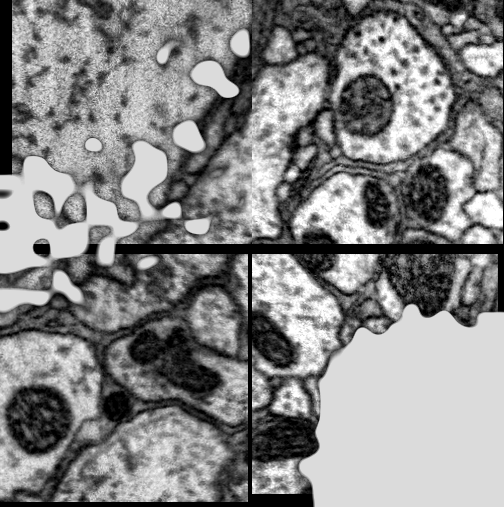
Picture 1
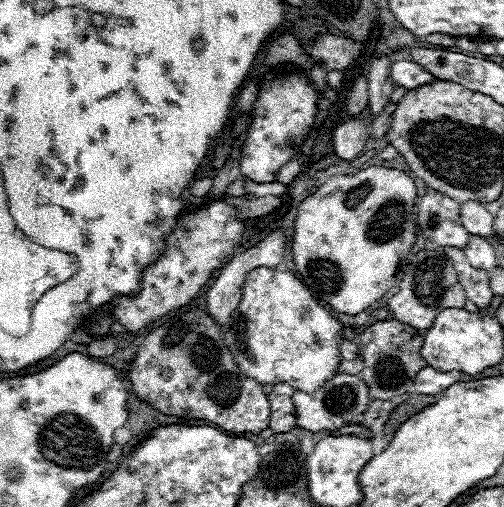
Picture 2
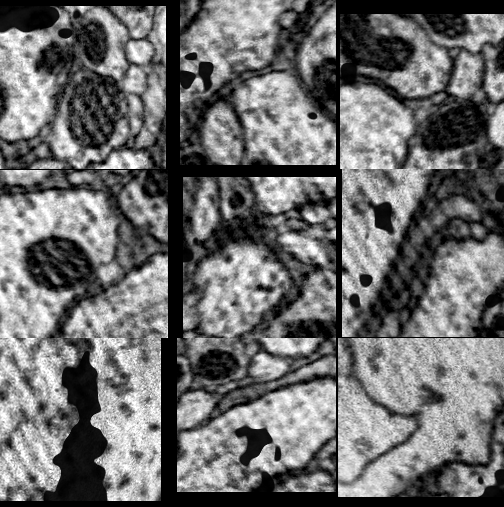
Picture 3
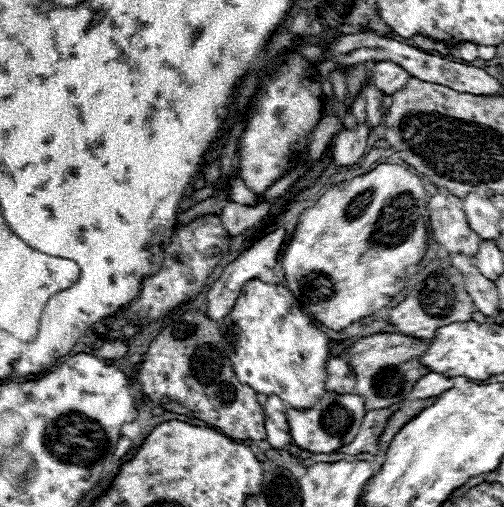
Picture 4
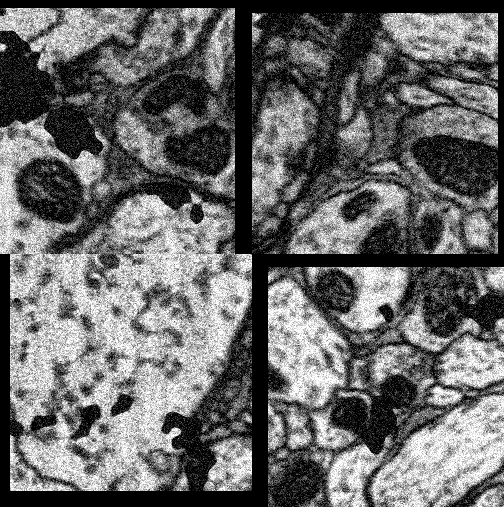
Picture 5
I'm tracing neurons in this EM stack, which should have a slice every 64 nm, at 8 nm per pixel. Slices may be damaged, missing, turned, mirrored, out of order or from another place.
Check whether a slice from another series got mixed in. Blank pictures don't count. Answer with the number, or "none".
none

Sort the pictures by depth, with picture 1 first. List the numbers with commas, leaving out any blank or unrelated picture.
1, 3, 5, 2, 4

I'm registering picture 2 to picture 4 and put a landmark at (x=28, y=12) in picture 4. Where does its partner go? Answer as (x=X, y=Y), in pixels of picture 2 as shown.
(x=27, y=12)

